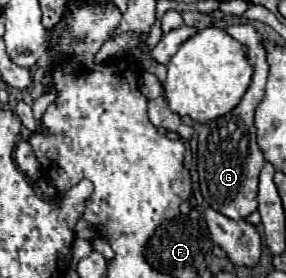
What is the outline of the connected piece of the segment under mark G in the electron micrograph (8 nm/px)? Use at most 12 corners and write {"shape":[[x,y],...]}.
{"shape":[[252,24],[224,30],[254,76],[234,110],[200,128],[200,192],[228,218],[258,208],[266,160],[254,110],[270,66]]}

